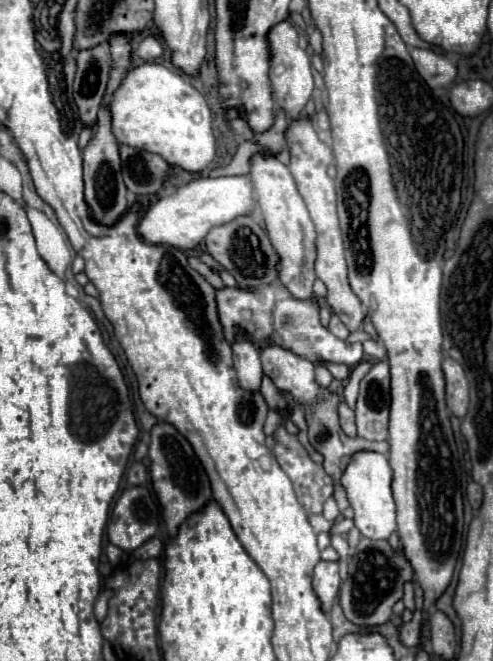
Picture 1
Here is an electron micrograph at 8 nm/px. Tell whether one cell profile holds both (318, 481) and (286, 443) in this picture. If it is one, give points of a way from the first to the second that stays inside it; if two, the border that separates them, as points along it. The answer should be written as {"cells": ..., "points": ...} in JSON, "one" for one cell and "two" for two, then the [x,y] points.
{"cells":"one","points":[[303,456]]}

